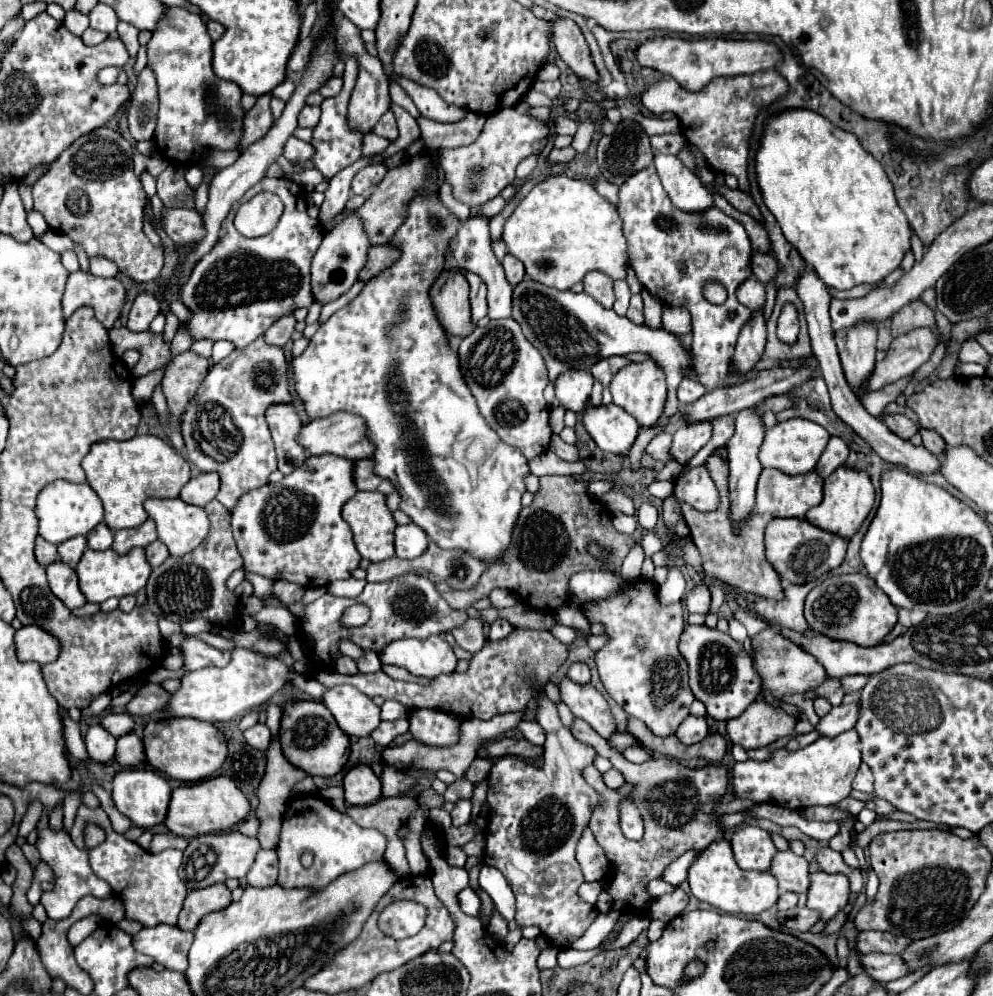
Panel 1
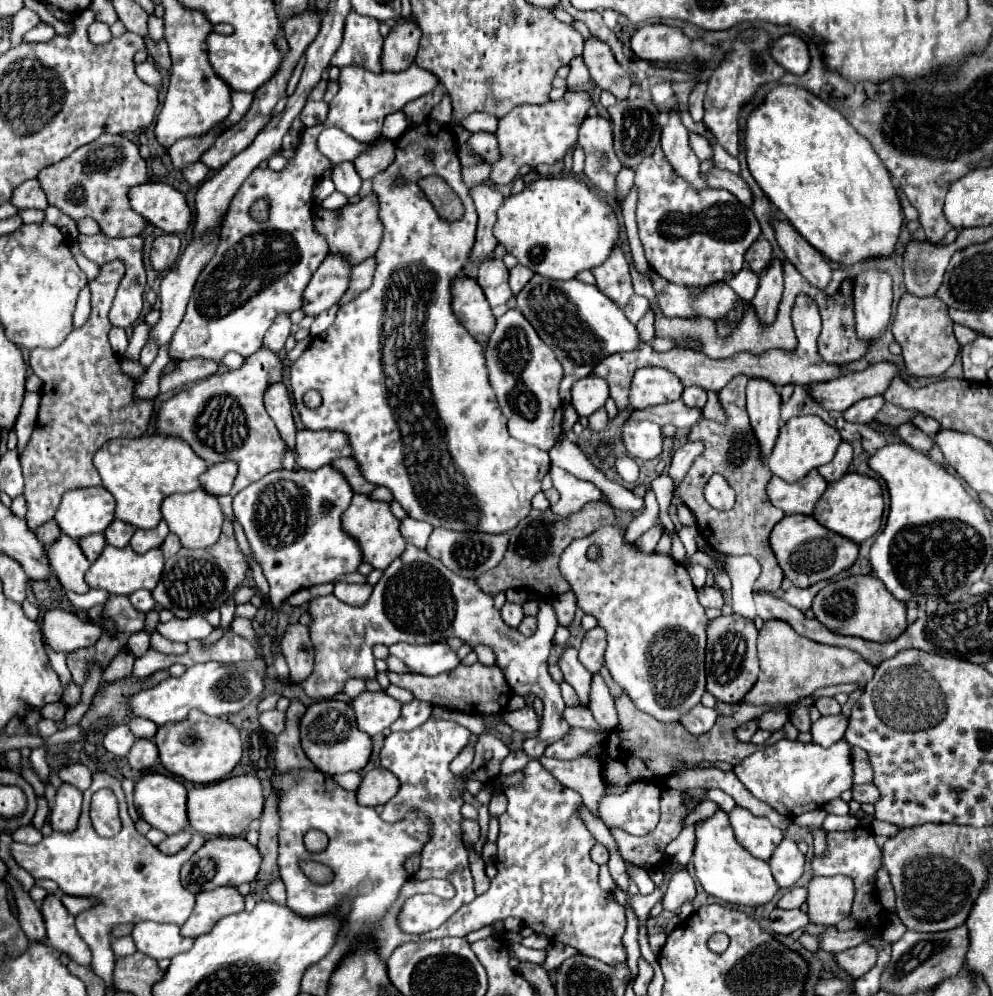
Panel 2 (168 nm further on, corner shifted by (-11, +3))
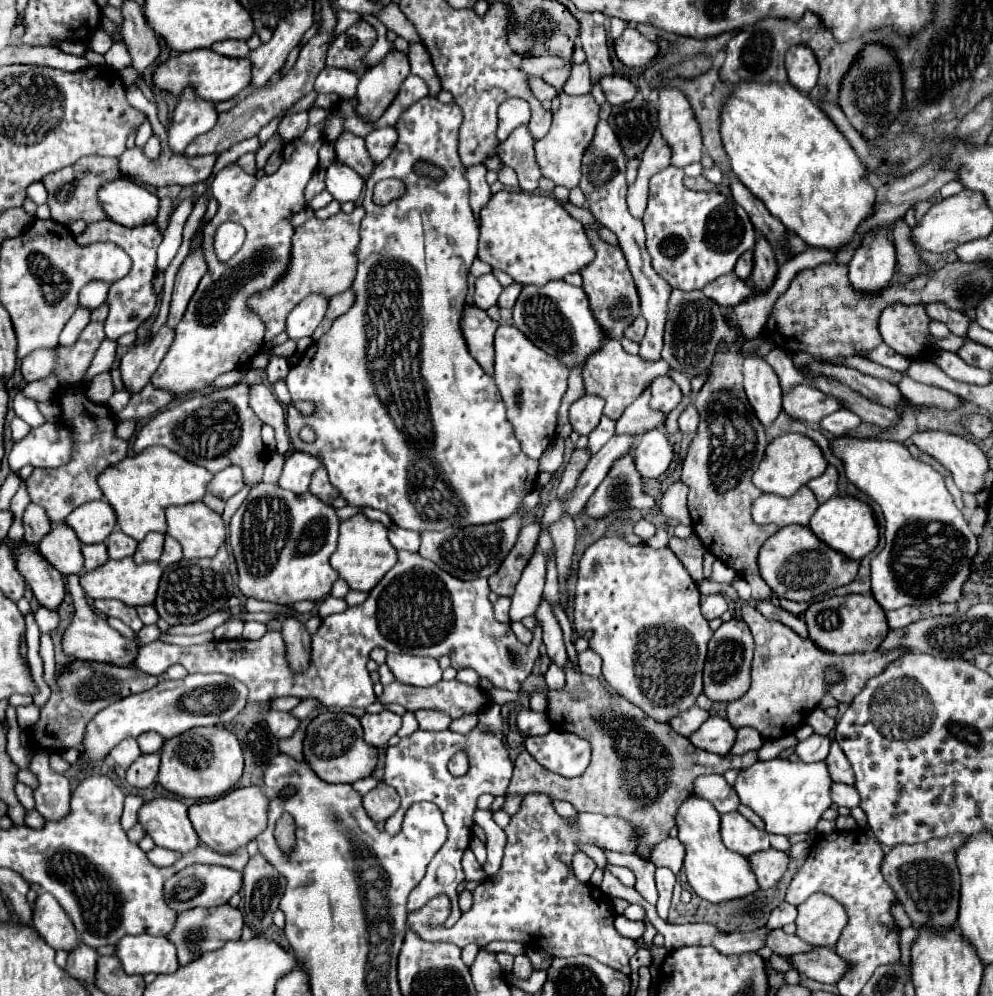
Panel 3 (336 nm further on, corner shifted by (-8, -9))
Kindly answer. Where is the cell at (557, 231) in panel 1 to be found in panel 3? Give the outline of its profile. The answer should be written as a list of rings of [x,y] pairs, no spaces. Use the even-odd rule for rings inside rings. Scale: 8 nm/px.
[[[499,191],[481,211],[479,259],[493,269],[503,269],[521,285],[545,285],[591,265],[595,247],[585,227],[567,213],[563,201],[551,195]]]

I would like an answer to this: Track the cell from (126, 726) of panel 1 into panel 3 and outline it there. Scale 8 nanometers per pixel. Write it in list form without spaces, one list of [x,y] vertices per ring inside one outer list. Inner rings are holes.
[[[143,733],[141,737],[137,737],[137,743],[139,743],[139,749],[141,753],[157,753],[163,745],[163,737],[157,737],[157,733]]]

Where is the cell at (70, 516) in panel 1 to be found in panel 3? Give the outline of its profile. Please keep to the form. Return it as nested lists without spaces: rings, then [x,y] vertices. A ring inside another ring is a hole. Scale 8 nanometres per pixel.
[[[99,499],[73,509],[65,523],[77,533],[81,543],[101,543],[113,533],[117,519],[113,507]]]

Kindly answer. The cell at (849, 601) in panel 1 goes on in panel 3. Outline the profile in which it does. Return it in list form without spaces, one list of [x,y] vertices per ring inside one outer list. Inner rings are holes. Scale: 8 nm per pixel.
[[[845,595],[815,601],[805,611],[809,639],[829,653],[869,653],[877,649],[889,633],[889,621],[873,595]]]

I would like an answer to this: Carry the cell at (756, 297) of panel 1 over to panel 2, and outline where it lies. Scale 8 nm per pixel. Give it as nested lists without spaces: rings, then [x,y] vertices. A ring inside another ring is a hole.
[[[744,267],[728,285],[736,291],[736,295],[744,301],[750,301],[758,289],[758,275],[752,273],[748,267]]]

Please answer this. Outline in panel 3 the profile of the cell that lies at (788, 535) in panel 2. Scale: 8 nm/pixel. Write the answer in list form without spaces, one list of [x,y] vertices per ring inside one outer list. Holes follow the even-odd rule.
[[[789,525],[779,529],[759,551],[761,577],[775,595],[791,601],[811,601],[821,593],[829,593],[841,585],[847,585],[857,575],[857,569],[857,561],[833,551],[817,535],[813,535],[809,527],[803,525]]]

